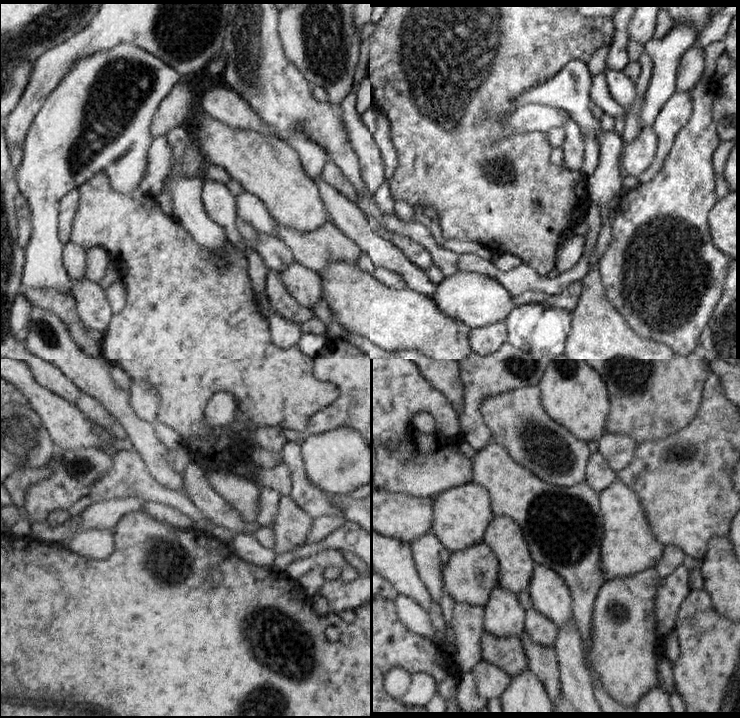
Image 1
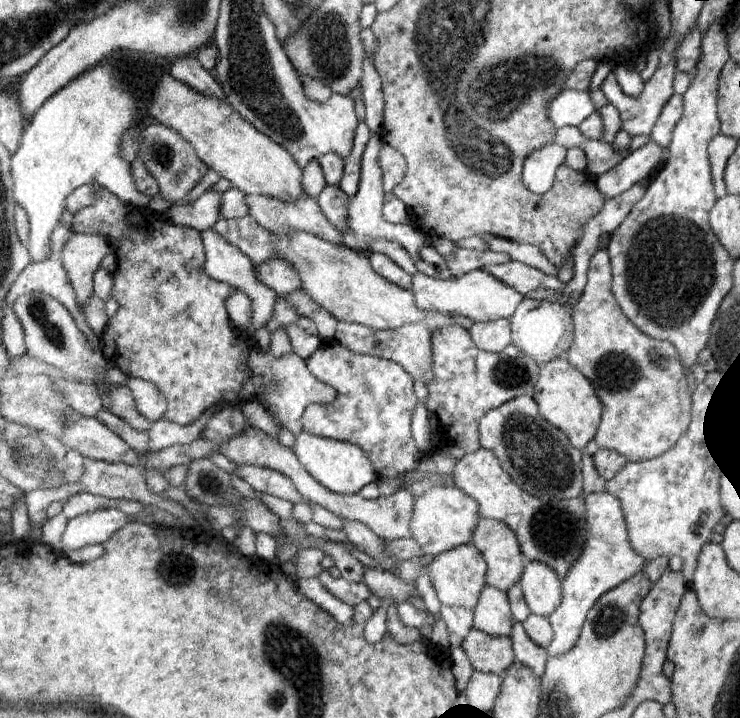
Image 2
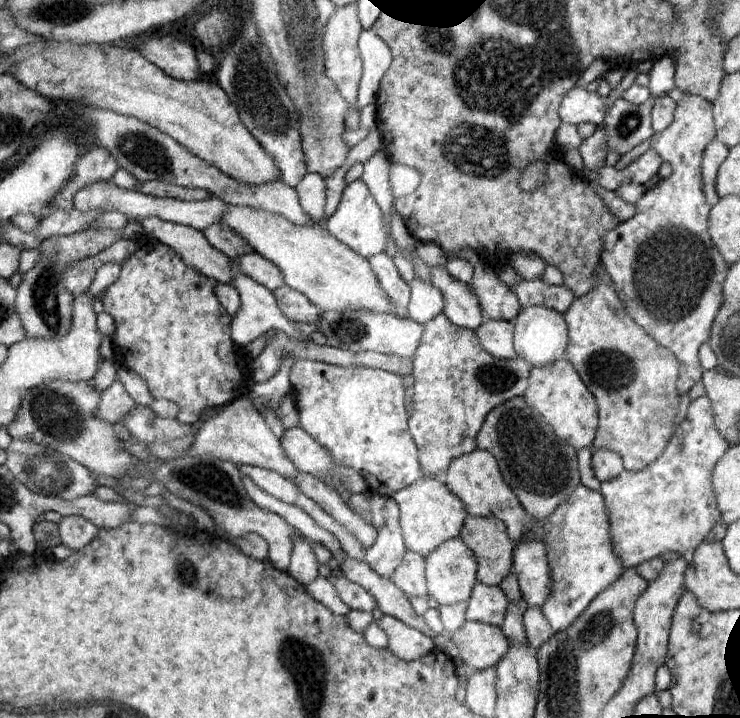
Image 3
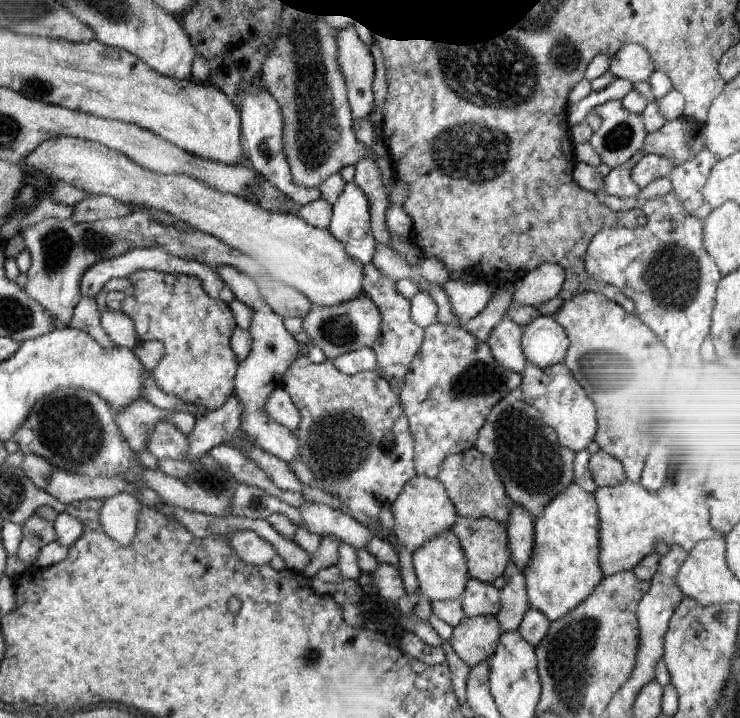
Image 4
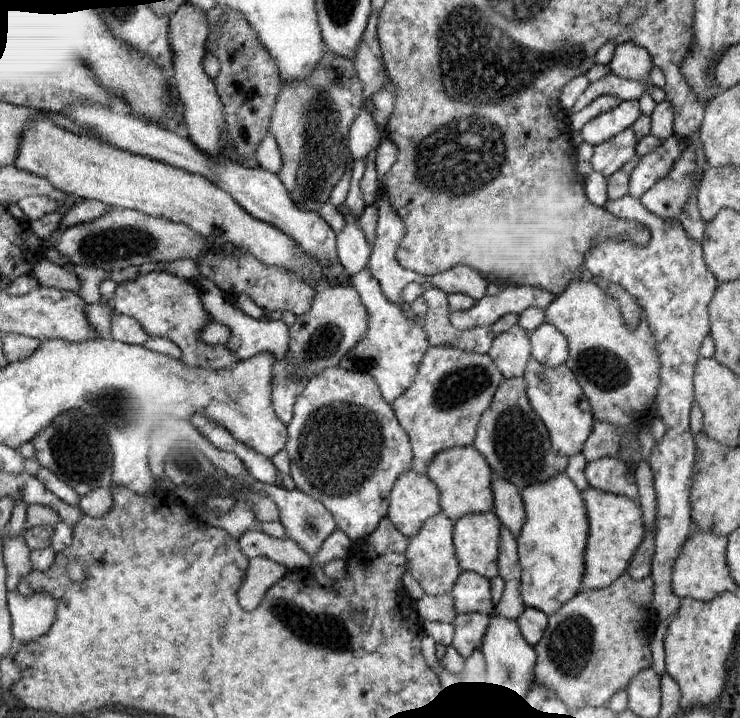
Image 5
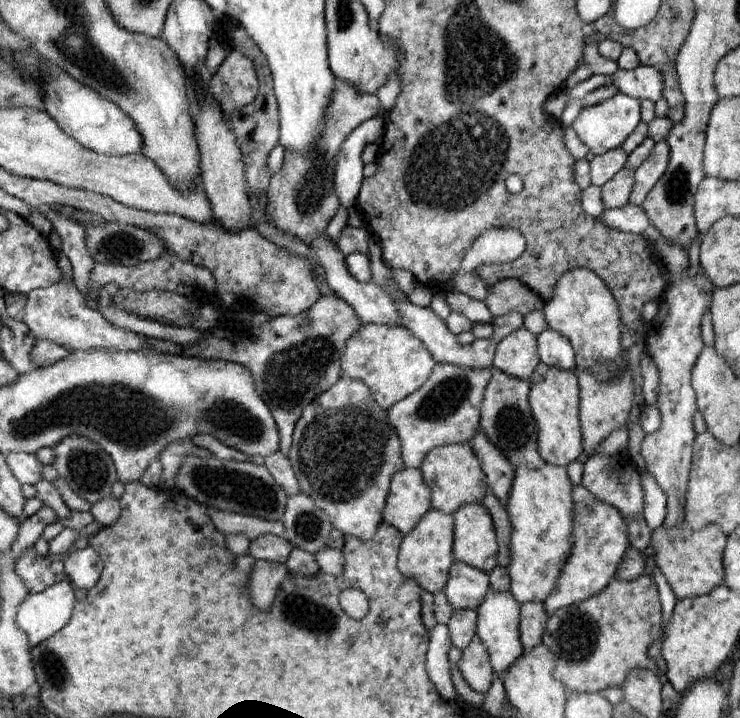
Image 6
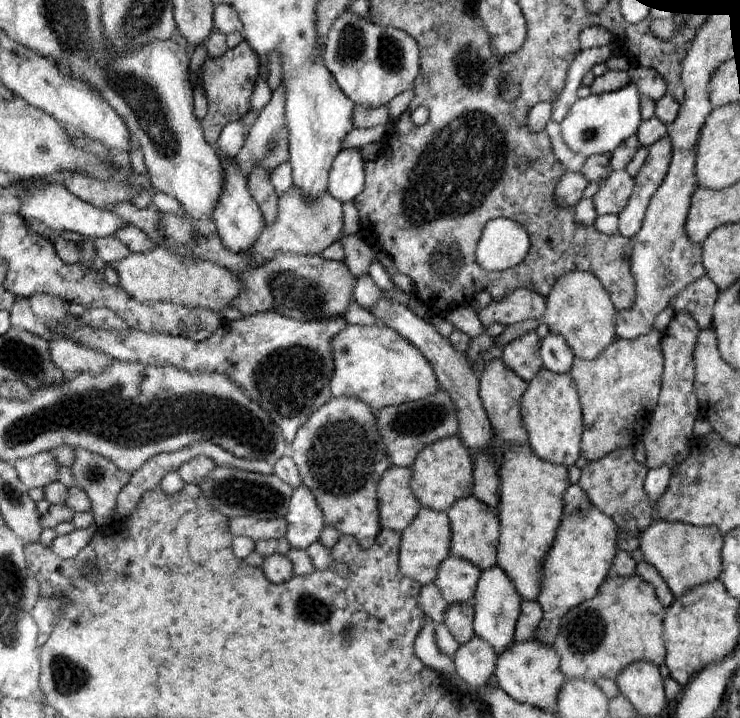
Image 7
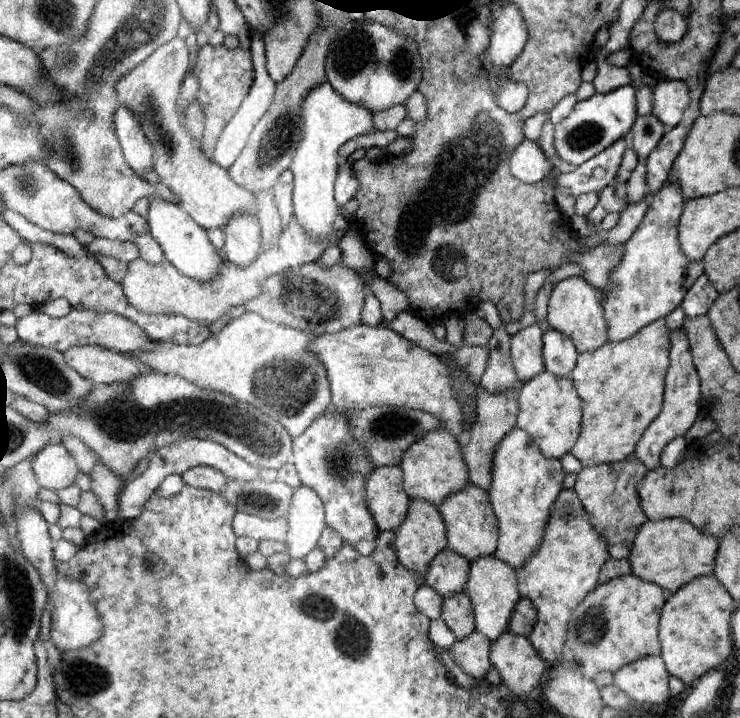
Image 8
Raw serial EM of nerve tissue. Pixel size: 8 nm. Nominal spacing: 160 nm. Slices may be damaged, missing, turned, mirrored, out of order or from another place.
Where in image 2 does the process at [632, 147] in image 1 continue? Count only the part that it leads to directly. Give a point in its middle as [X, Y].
[643, 163]

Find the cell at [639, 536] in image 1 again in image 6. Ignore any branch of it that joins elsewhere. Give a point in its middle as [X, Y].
[540, 506]

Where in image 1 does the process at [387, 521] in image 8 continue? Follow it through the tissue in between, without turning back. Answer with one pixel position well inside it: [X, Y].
[461, 515]

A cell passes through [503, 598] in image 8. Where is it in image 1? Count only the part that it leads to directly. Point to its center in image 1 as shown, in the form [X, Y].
[527, 707]

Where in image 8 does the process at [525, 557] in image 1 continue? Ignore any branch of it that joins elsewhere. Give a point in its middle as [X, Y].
[473, 531]

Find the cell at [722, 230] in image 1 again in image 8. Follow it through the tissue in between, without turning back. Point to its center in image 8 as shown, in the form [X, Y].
[734, 260]

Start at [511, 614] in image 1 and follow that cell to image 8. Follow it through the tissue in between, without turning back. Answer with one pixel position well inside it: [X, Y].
[448, 574]

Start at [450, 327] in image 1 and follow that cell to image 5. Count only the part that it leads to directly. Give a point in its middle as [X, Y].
[86, 168]

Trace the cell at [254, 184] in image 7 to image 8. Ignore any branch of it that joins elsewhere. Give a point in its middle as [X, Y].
[267, 215]

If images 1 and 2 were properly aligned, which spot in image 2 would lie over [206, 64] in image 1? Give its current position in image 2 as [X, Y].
[206, 60]

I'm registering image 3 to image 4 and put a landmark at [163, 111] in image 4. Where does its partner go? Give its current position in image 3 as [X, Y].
[163, 111]

